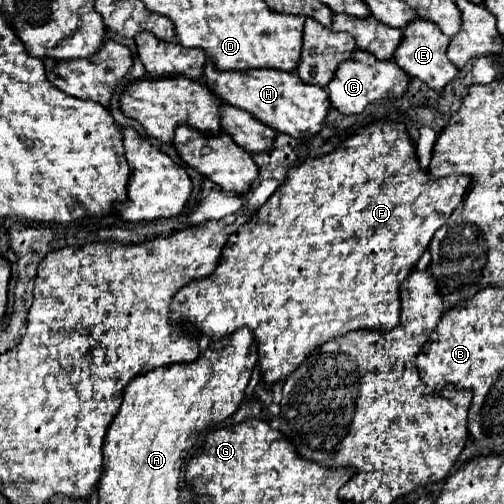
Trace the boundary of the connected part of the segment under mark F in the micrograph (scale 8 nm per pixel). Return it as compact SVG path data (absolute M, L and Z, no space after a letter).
M377 120L365 128L359 128L327 156L307 158L303 164L289 170L289 174L287 174L285 182L279 186L279 190L251 216L249 222L239 226L229 236L229 242L223 248L223 258L221 258L217 270L203 280L189 282L185 288L181 288L177 292L177 296L173 298L173 304L171 304L171 320L177 326L187 324L187 326L199 328L199 332L203 336L209 336L209 340L219 340L221 336L231 336L237 328L247 326L251 332L255 332L255 338L259 342L259 364L261 364L263 380L267 384L273 384L273 382L289 376L289 372L293 372L293 368L297 368L297 364L301 364L301 360L305 360L305 356L309 356L309 352L313 352L313 348L317 348L317 344L323 344L325 340L343 336L343 334L347 334L351 330L359 330L359 328L387 332L399 324L399 312L401 312L399 284L411 274L417 260L427 250L437 228L441 224L445 224L445 220L451 216L453 208L457 208L457 204L463 200L469 184L471 184L471 178L465 174L461 174L461 176L455 174L455 176L445 176L445 178L433 180L429 176L429 172L425 168L421 168L421 164L417 160L415 142L411 140L411 136L403 124L389 122L389 120Z

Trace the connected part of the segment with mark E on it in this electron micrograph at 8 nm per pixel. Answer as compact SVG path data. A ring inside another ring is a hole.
M415 18L413 22L409 22L409 26L403 28L403 44L397 48L397 52L393 54L393 60L409 74L409 76L417 76L419 80L423 80L425 84L429 84L429 88L441 92L443 86L447 82L451 82L453 78L459 76L459 70L453 66L453 62L445 56L445 48L449 46L449 38L437 28L437 24L423 20L423 18Z

